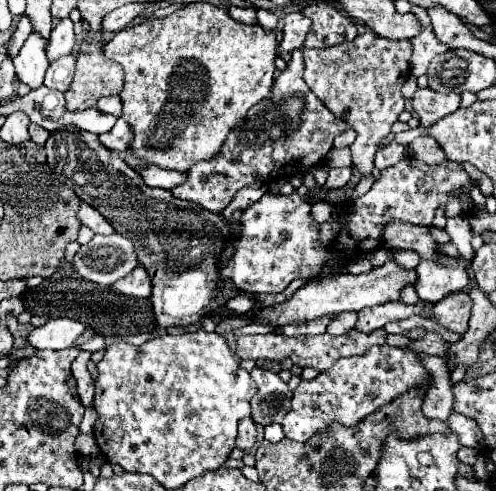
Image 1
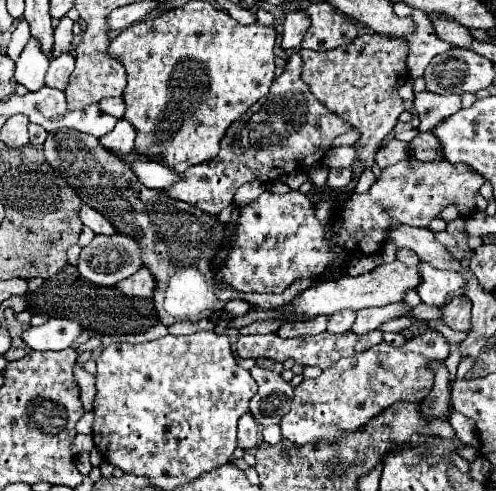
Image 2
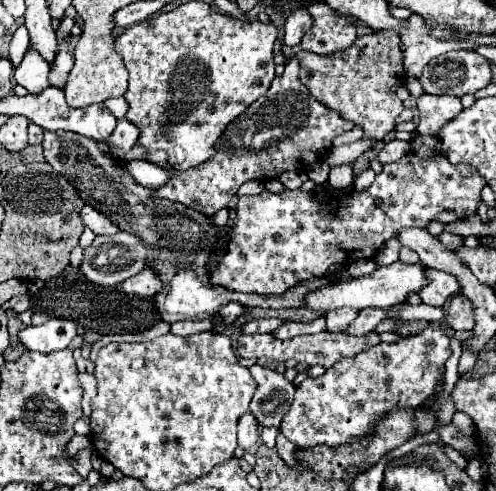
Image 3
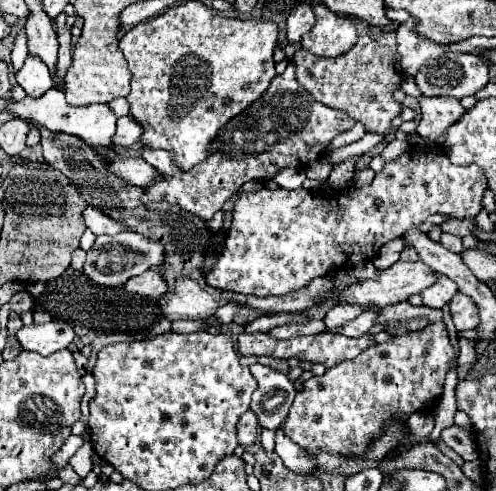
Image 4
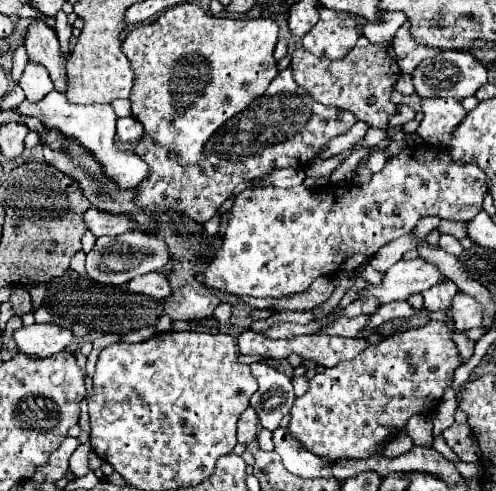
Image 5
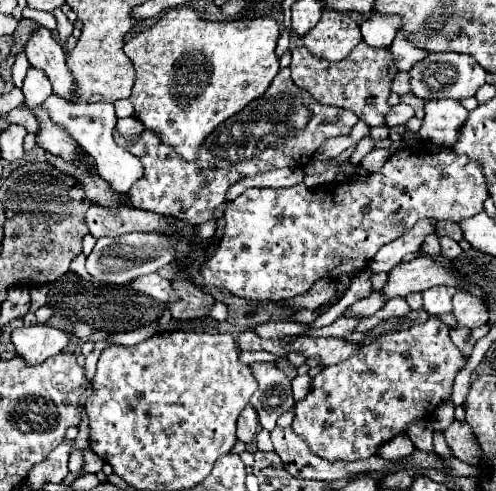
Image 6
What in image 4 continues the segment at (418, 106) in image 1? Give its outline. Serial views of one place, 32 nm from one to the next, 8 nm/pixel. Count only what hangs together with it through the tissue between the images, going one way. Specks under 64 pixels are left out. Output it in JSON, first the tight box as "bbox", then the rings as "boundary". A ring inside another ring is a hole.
{"bbox":[416,96,464,144],"boundary":[[[420,96],[420,112],[422,120],[416,132],[422,138],[430,138],[442,144],[444,128],[448,128],[452,120],[464,114],[464,106],[452,96]]]}

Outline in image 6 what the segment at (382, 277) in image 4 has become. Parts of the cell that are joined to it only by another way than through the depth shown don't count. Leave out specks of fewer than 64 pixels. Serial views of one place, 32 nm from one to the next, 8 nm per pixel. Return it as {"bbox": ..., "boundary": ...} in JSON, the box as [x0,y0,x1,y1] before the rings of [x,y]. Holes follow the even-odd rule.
{"bbox":[378,256,456,300],"boundary":[[[418,256],[410,262],[400,262],[388,272],[388,282],[382,290],[378,290],[386,300],[396,296],[406,298],[412,292],[424,292],[438,284],[456,284],[456,278],[450,272],[444,272],[440,264],[432,264],[424,256]]]}

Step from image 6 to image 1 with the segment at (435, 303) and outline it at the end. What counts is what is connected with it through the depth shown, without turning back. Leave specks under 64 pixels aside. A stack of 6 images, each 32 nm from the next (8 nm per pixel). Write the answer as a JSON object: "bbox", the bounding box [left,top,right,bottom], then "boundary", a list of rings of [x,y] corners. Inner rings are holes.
{"bbox":[416,256,470,302],"boundary":[[[442,256],[438,260],[426,260],[420,258],[420,264],[416,266],[416,292],[420,300],[426,302],[438,302],[442,300],[448,292],[456,290],[466,290],[470,284],[470,272],[468,264],[464,258],[452,258],[452,256]]]}

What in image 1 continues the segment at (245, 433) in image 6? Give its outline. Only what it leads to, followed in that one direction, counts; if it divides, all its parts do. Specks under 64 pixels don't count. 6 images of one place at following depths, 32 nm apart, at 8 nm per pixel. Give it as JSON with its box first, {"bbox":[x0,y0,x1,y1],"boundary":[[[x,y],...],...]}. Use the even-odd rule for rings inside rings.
{"bbox":[236,416,256,452],"boundary":[[[248,416],[244,420],[240,420],[240,426],[238,426],[238,438],[236,438],[236,448],[248,452],[252,450],[256,444],[256,424],[254,420]]]}

